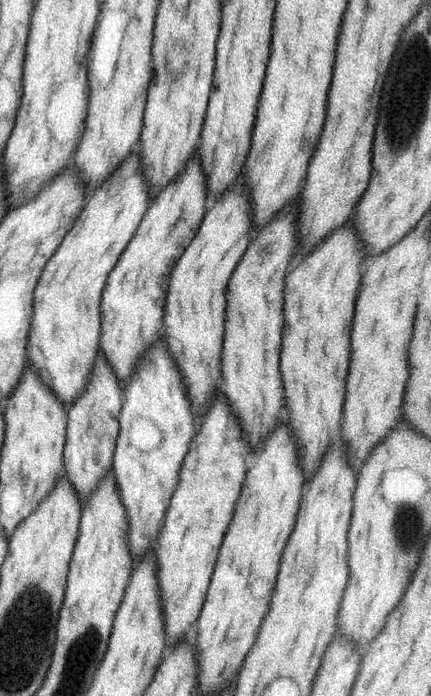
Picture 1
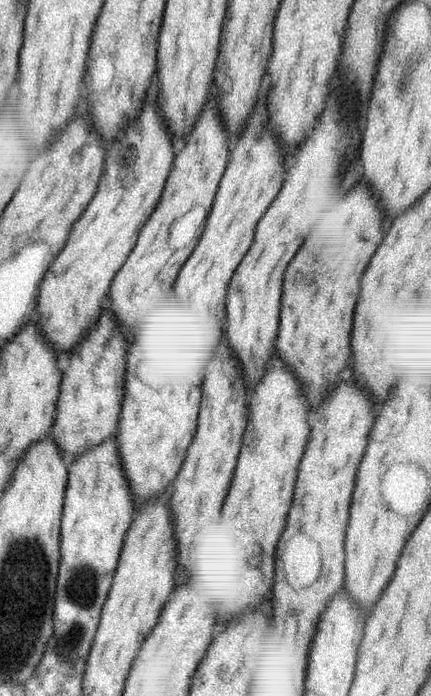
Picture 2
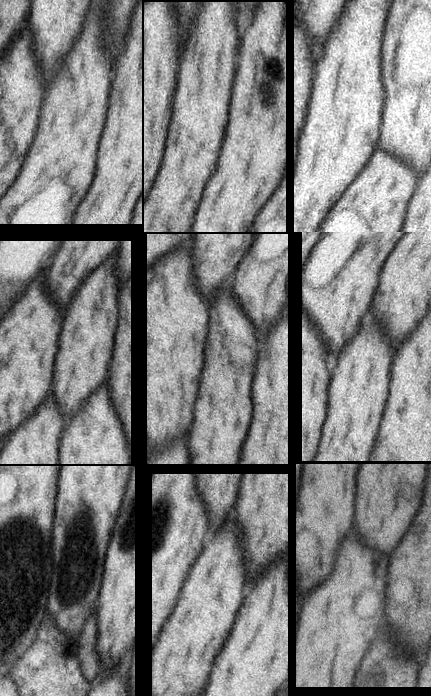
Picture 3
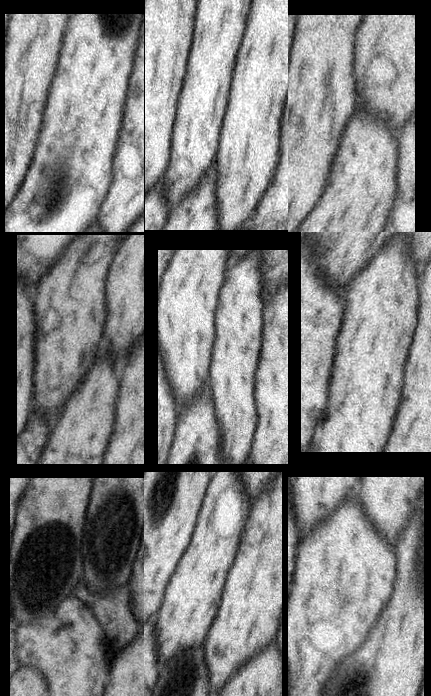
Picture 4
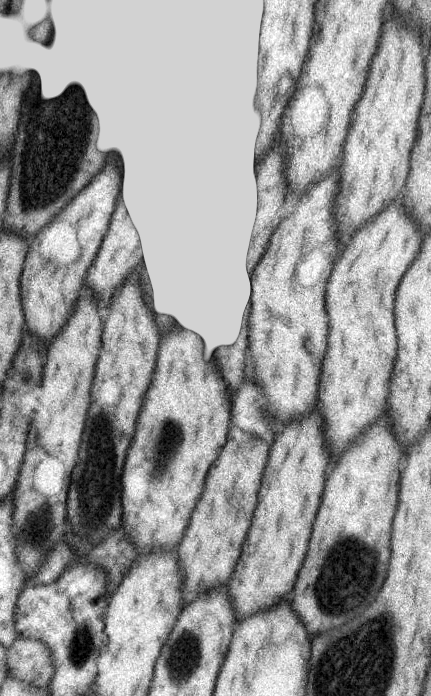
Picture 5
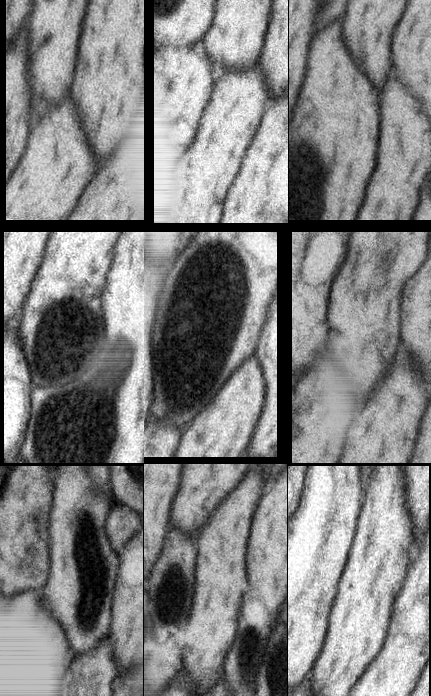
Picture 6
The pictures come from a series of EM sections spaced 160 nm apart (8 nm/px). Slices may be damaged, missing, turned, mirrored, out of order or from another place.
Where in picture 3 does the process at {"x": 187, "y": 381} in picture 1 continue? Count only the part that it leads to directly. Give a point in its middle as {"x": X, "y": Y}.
{"x": 264, "y": 98}

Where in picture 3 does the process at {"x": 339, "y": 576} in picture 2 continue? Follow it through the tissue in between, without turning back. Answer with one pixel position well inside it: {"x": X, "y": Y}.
{"x": 325, "y": 508}

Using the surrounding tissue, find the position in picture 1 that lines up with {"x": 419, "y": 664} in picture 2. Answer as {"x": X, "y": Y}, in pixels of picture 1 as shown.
{"x": 428, "y": 656}

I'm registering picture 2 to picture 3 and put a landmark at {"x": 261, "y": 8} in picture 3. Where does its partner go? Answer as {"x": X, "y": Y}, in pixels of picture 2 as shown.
{"x": 263, "y": 13}

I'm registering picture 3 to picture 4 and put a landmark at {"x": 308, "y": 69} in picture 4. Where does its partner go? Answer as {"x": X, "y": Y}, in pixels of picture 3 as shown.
{"x": 341, "y": 61}

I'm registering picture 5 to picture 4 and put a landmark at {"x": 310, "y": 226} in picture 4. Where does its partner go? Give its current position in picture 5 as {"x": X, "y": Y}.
{"x": 328, "y": 205}

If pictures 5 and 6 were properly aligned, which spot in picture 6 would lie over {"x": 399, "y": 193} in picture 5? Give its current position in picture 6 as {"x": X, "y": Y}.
{"x": 117, "y": 181}

